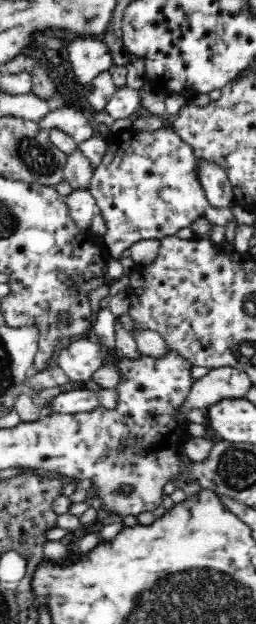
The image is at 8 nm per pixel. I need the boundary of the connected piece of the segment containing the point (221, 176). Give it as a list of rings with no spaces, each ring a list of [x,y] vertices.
[[[199,162],[199,180],[205,189],[208,206],[211,208],[233,208],[236,204],[231,181],[227,173],[213,162]]]

